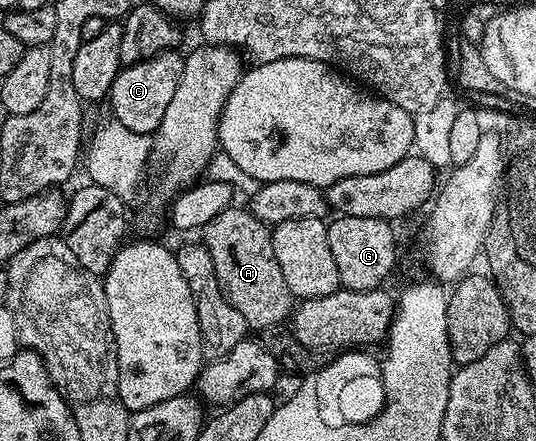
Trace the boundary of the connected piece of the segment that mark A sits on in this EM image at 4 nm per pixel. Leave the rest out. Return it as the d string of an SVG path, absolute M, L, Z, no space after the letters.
M228 208L215 217L208 219L203 227L203 245L207 248L207 252L211 252L211 260L215 260L215 276L219 280L219 288L223 292L223 296L229 301L235 308L235 312L239 312L239 316L243 316L246 327L253 328L253 326L269 326L265 328L277 328L281 321L288 319L292 315L295 309L295 299L291 288L287 288L287 280L283 280L283 271L279 269L279 260L275 260L275 252L273 251L273 235L270 227L265 226L260 222L255 215L249 213L248 209L241 208L241 210L235 210L236 208Z

